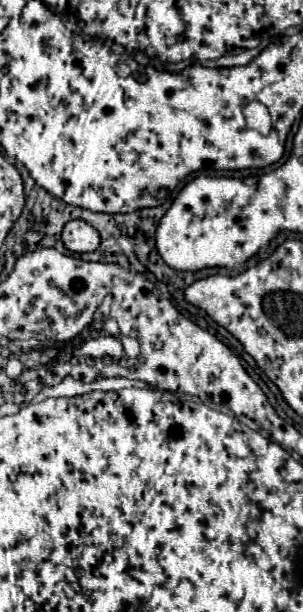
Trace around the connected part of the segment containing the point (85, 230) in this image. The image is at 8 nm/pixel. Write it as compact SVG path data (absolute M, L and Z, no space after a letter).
M74 219L74 221L70 221L70 223L64 225L62 241L64 241L64 245L66 245L70 251L86 253L86 251L96 251L96 249L98 249L98 245L100 245L100 235L98 235L98 231L96 231L92 225L88 225L86 221Z

